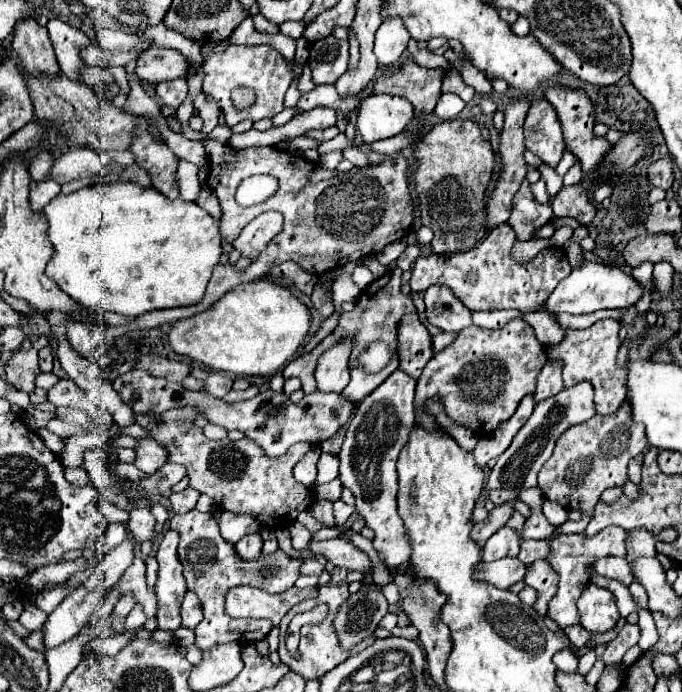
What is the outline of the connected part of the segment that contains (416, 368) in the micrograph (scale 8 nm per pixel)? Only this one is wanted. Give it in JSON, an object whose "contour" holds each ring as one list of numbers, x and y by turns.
{"contour":[[409,314,399,324,399,368,405,370,409,376,419,378,425,364,433,358,433,344,431,334,421,324,417,314]]}

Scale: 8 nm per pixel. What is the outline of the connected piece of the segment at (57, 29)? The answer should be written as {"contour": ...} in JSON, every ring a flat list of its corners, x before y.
{"contour":[[49,20,47,30,51,36,51,42,55,46,57,62,63,70,63,74,73,80,83,84,81,80,81,70,87,68,87,64,81,58,81,50,91,44,91,40,77,28,61,22,61,20]]}

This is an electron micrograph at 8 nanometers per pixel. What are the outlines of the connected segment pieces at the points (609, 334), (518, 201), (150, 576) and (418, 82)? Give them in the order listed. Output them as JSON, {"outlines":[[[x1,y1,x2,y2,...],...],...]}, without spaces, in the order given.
{"outlines":[[[599,320,587,330,567,330,559,344,547,346,547,352,553,352,553,362,563,364,563,382,573,386,575,382,589,380,597,396,597,412,611,414,615,412,627,394,627,368,617,368,617,350,619,350,619,322]],[[525,178,513,198,513,208,509,216,509,226,515,230,519,240,531,240,535,232,553,218,551,206,549,204,539,204,535,202,531,190,529,190,529,180]],[[149,556,145,560,145,564,147,564,147,574,145,574,147,576,147,584,153,590,155,588,155,582,157,582,157,560,153,556]],[[407,58,397,72,383,72,373,86,373,92,381,92,383,88,387,94,403,96,417,108,419,116,429,116,441,96,443,72,445,70,441,68,423,68,415,64,415,60]]]}

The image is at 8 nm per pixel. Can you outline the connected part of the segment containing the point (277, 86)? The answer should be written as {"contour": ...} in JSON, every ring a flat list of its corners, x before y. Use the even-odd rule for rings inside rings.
{"contour":[[231,44,223,54,215,54,207,46,203,46,203,56,205,56,205,80,203,80,203,92,213,96,215,102,219,104,221,110,225,110,225,118,229,126,235,126,237,122,249,118,253,122,261,118,273,118,279,114,285,104,285,92,293,80,293,66,289,60,285,60,277,50,273,50,267,44,261,46,237,46,237,56,235,56,235,46],[235,86,249,86,257,92,257,102,249,110,235,110,231,104,231,90]]}

